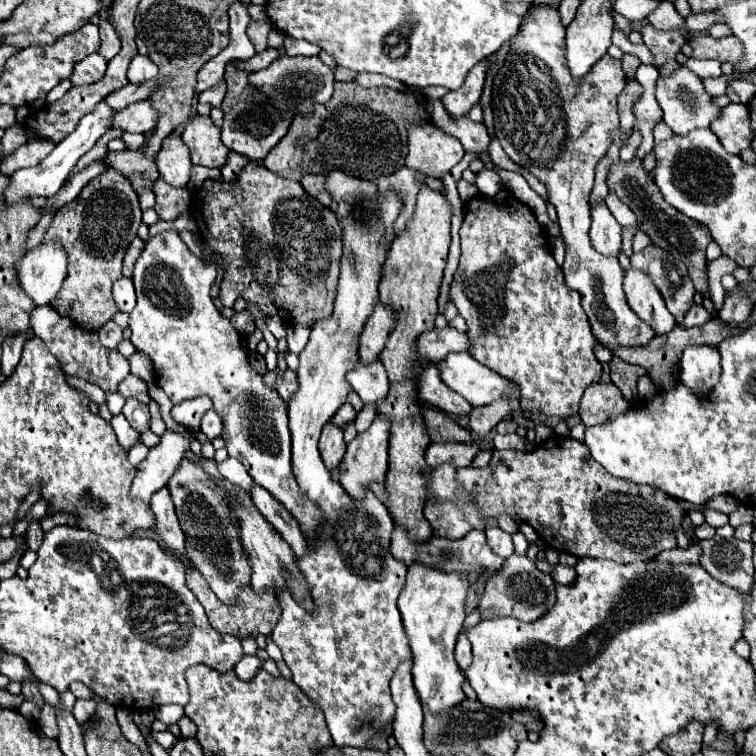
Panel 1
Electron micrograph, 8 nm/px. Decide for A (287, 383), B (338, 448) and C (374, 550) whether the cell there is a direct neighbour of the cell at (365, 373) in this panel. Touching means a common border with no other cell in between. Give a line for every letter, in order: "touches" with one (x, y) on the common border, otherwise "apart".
A: apart
B: apart
C: touches (347, 373)

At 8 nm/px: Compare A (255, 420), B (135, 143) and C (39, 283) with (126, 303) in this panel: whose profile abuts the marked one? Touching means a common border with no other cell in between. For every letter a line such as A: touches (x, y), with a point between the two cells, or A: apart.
A: touches (135, 294)
B: apart
C: apart

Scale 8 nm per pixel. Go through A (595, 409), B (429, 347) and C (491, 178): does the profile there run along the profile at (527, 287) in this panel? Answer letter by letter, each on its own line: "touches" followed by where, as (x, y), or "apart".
A: touches (583, 393)
B: touches (470, 341)
C: touches (493, 193)

